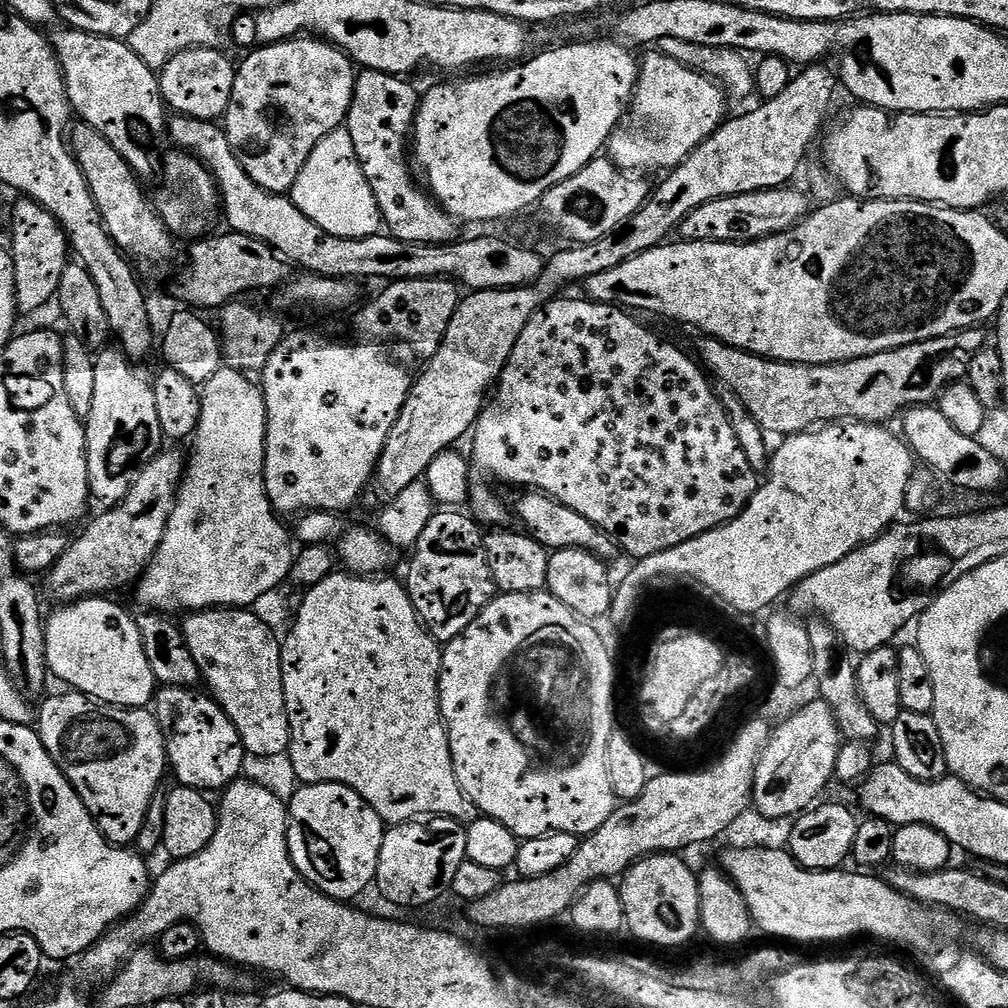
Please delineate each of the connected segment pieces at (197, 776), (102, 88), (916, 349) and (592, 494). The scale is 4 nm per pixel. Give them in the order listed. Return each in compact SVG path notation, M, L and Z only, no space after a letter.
M164 686L154 697L154 715L164 731L170 772L176 775L175 783L180 786L224 790L243 773L246 753L238 738L238 730L234 730L220 705L211 695L196 691L200 690Z
M65 27L51 37L73 113L94 126L126 158L137 177L157 175L156 139L166 132L166 105L160 97L160 77L123 39Z
M979 327L964 328L960 332L950 333L949 336L919 340L910 346L854 358L841 364L791 364L781 360L768 360L764 356L755 356L743 352L741 348L715 340L712 336L700 338L696 344L695 355L713 377L716 375L720 379L719 383L723 387L734 390L734 394L742 398L746 410L754 414L754 422L758 422L758 426L762 426L765 433L783 438L837 420L864 420L868 424L884 424L892 422L888 420L894 419L896 415L897 419L909 408L931 405L949 384L963 381L967 377L972 353L979 352L986 344L980 332L983 331Z
M557 298L549 300L548 303L543 304L541 308L533 314L530 322L526 322L526 326L522 330L522 334L518 338L518 342L514 346L514 350L510 354L510 358L506 362L503 372L500 374L498 383L495 385L494 393L496 397L489 399L485 403L480 416L476 420L476 427L470 433L470 441L472 440L472 456L470 455L470 468L480 481L473 483L468 489L467 503L472 504L470 512L473 517L481 525L487 526L504 526L510 520L510 508L503 504L502 501L496 497L496 492L484 480L501 480L504 484L517 484L520 490L535 490L538 492L545 492L550 498L554 498L558 502L562 502L562 506L570 506L570 510L578 510L578 514L582 514L582 518L586 518L590 522L594 522L594 526L598 526L602 531L611 534L618 541L619 547L624 548L632 555L632 558L639 558L642 556L649 556L650 554L658 554L662 550L670 550L670 546L678 546L682 542L686 542L690 538L694 538L703 532L709 532L715 528L721 528L724 524L735 520L737 514L743 510L750 502L750 498L756 493L758 487L758 474L750 466L750 462L746 462L746 454L742 454L742 446L738 446L738 438L734 438L734 426L730 426L730 418L724 413L724 407L720 405L720 400L716 396L713 385L708 385L709 377L702 371L701 365L697 363L691 355L687 356L684 352L679 352L672 344L667 344L660 336L655 336L648 328L643 328L638 321L635 320L635 315L629 314L627 311L621 310L619 307L610 304L597 304L596 301L587 298L579 298L580 300L564 300L565 298Z

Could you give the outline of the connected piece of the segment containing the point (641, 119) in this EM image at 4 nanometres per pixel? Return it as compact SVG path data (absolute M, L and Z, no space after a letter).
M660 52L641 59L636 73L636 89L632 91L626 112L626 123L617 127L606 145L611 161L620 169L639 174L679 166L726 119L725 89L711 75L708 76Z

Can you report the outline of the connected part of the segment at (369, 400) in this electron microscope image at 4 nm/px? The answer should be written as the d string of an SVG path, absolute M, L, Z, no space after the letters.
M289 331L280 345L270 354L262 371L262 391L266 410L268 411L268 445L266 446L266 458L264 459L264 485L266 494L270 498L272 507L277 513L296 512L303 513L305 510L319 510L322 512L335 512L344 514L344 511L359 498L365 495L366 489L371 485L372 478L376 474L376 464L380 460L382 450L386 446L386 438L398 422L398 414L408 397L414 380L400 364L392 361L388 348L384 344L335 344L332 340L323 340L316 332L292 332Z

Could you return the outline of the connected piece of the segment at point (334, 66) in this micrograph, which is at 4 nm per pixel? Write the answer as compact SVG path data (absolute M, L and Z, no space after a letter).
M297 38L295 40L283 40L281 44L265 44L249 51L245 56L248 57L242 62L239 61L236 70L234 94L230 98L230 106L226 110L226 114L222 118L223 130L228 136L228 141L238 158L238 162L244 167L246 174L250 174L250 178L254 178L254 182L258 182L258 186L262 186L267 192L288 194L291 193L294 182L298 182L298 174L302 174L302 166L306 166L314 146L318 146L318 142L322 142L322 138L326 138L326 134L330 134L347 121L348 111L352 105L352 95L356 93L358 72L354 67L354 61L342 49L319 38Z

